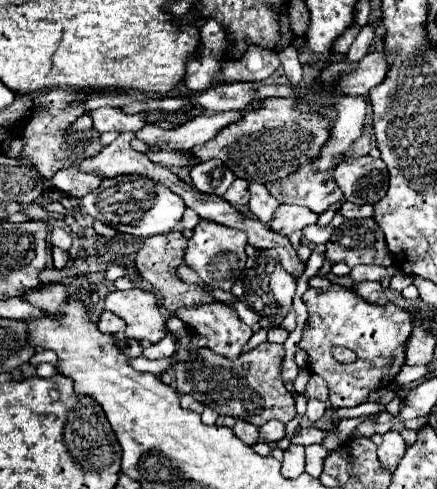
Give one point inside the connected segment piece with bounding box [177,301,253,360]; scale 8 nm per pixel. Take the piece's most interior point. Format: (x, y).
(226, 335)

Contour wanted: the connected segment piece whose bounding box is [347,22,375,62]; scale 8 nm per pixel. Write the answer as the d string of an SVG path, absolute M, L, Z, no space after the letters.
M371 22L371 24L367 24L367 26L361 28L361 32L355 38L353 46L351 46L349 54L347 54L347 60L355 62L355 60L363 58L365 54L368 54L373 40L375 40L375 22Z

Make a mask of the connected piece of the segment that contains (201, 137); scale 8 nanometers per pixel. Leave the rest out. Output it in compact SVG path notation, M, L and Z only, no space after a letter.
M229 110L229 112L203 114L197 118L191 118L183 126L173 128L173 130L163 130L155 124L145 124L145 128L137 132L137 138L147 142L151 150L187 152L193 146L209 142L221 128L225 128L231 122L237 122L239 118L241 118L241 112Z

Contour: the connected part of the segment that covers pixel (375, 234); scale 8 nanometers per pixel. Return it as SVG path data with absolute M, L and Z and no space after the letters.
M373 218L345 220L339 228L333 230L325 256L331 262L345 262L351 268L359 264L393 264L385 236Z

